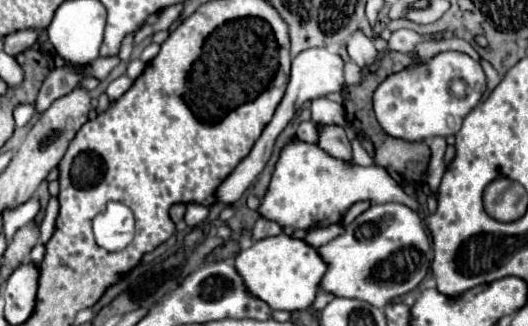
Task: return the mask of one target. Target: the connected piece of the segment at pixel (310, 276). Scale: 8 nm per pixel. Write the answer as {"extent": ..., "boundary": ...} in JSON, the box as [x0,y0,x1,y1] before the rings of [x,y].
{"extent":[235,234,327,310],"boundary":[[[279,234],[273,238],[263,238],[253,242],[249,248],[241,250],[235,256],[235,268],[243,280],[245,290],[263,300],[271,310],[307,310],[317,294],[317,286],[327,266],[319,258],[317,250],[307,246],[303,240]]]}

